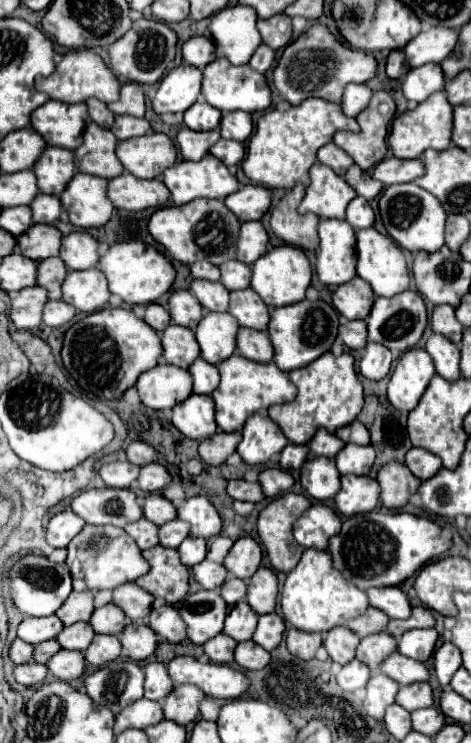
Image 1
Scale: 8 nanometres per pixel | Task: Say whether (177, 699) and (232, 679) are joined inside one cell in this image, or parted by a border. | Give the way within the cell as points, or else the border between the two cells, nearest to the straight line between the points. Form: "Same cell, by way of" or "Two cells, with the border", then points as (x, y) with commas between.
Two cells, with the border (175, 685), (189, 684), (197, 686), (198, 688), (200, 688), (200, 690), (204, 691), (205, 696)

